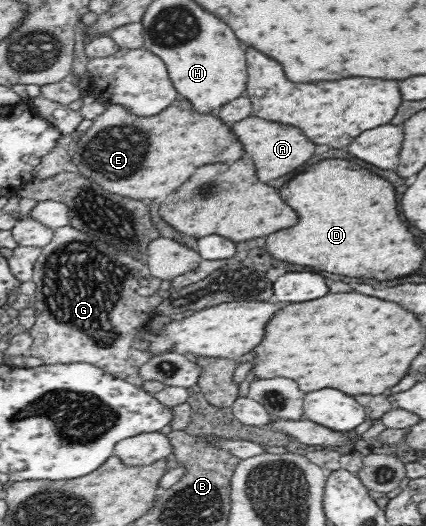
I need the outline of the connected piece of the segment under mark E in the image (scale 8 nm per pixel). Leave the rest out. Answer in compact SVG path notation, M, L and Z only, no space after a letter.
M184 98L176 99L166 110L163 110L160 114L151 117L136 117L132 115L130 111L126 110L126 107L122 105L108 105L105 110L93 119L92 125L82 134L77 144L72 145L71 158L69 166L74 166L76 173L82 175L82 177L90 180L90 183L98 184L104 191L108 193L116 194L124 198L132 198L132 200L144 200L144 198L160 198L160 196L168 196L170 192L174 192L182 182L186 182L192 172L200 166L206 166L206 164L216 164L216 162L226 162L226 164L232 164L238 159L242 159L244 154L244 148L242 143L238 142L238 138L234 137L234 133L230 131L228 126L224 125L225 122L220 120L216 114L198 114L190 109L190 101Z

